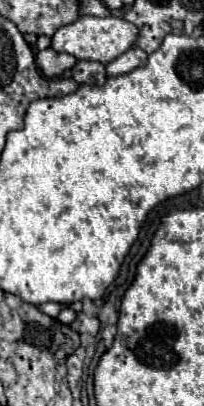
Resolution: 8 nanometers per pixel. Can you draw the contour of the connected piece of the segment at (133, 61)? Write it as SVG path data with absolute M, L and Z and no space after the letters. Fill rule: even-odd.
M131 47L129 51L125 51L123 55L119 55L115 61L111 61L107 65L107 75L109 77L115 77L115 75L123 75L123 73L129 73L137 67L143 67L147 61L147 53L139 47Z

